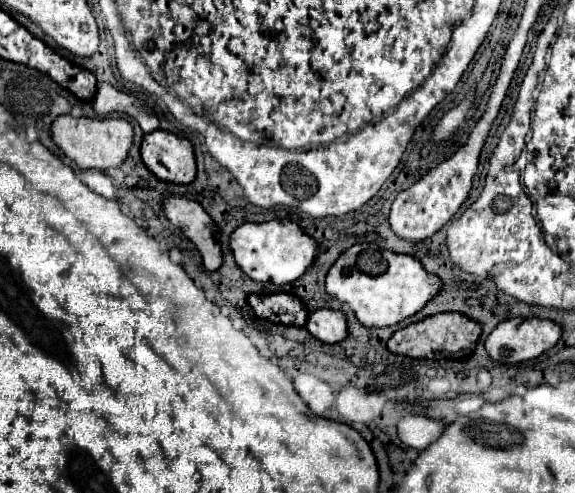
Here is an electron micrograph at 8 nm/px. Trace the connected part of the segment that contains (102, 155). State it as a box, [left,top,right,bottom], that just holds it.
[50,114,132,170]

